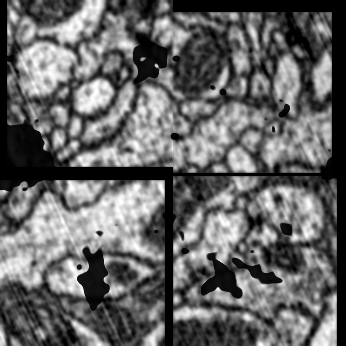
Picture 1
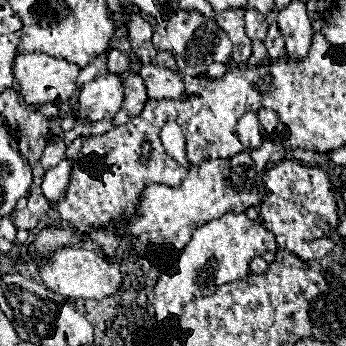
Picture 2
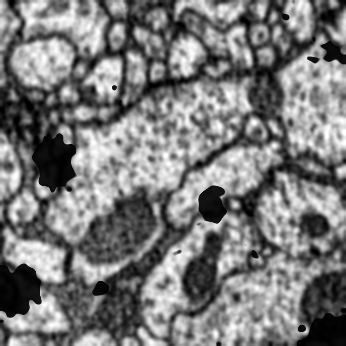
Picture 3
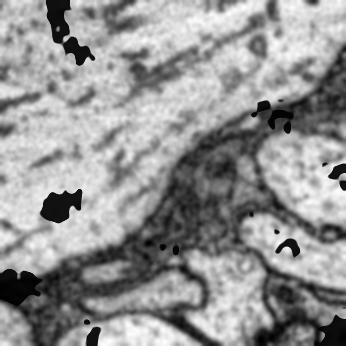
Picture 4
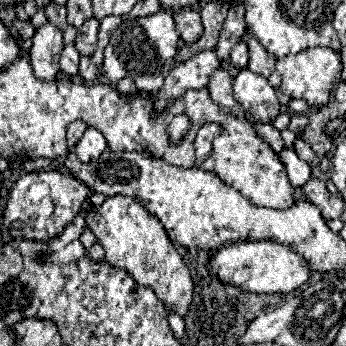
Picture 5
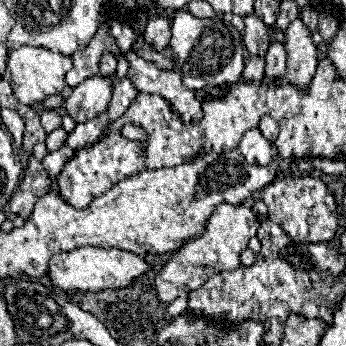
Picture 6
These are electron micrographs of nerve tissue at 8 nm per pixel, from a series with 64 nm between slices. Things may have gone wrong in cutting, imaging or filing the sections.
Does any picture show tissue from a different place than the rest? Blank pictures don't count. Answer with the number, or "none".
4

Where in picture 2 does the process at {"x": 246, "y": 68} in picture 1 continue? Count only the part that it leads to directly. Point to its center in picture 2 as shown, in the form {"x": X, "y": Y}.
{"x": 255, "y": 24}

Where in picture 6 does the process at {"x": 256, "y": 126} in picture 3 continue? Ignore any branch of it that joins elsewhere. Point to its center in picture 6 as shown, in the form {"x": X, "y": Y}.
{"x": 256, "y": 149}

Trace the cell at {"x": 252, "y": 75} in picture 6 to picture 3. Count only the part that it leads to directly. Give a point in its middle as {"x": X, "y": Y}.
{"x": 266, "y": 58}

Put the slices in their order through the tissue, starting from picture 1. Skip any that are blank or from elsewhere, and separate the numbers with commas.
1, 6, 5, 2, 3

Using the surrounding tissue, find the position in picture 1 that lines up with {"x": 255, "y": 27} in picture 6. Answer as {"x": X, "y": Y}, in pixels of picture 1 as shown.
{"x": 241, "y": 39}

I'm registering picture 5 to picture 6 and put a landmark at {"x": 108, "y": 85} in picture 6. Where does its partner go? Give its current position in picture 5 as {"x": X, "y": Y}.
{"x": 239, "y": 82}

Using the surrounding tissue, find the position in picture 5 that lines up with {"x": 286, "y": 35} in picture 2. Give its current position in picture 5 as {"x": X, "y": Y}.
{"x": 54, "y": 49}

